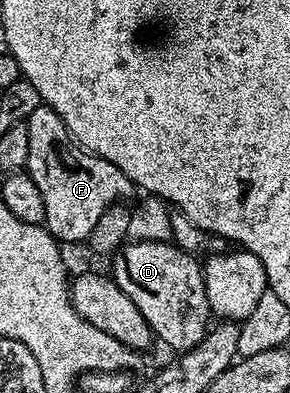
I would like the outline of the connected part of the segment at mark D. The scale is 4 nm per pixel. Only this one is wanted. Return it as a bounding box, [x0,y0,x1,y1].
[111,239,211,353]

